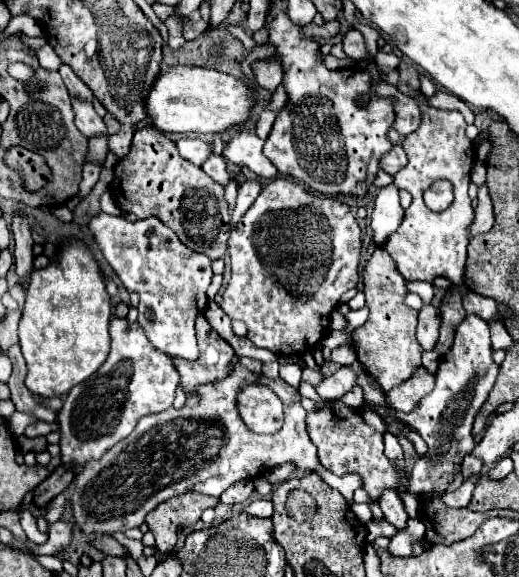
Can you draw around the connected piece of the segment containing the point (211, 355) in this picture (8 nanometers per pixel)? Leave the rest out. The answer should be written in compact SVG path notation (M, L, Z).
M202 314L196 318L196 334L198 334L200 358L194 362L174 358L174 366L180 372L180 382L188 396L186 404L192 404L190 390L194 390L194 386L222 380L232 372L232 358L234 358L232 346L210 328L210 324Z

